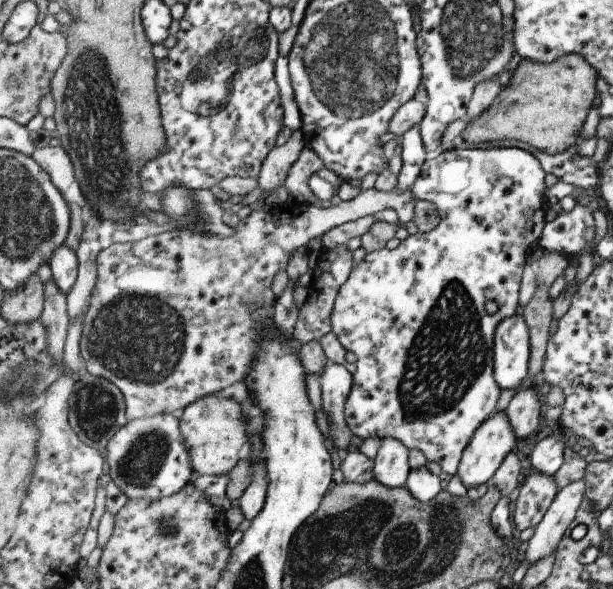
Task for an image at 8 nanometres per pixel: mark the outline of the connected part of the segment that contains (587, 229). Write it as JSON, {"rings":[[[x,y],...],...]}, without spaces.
{"rings":[[[577,204],[570,212],[563,212],[544,229],[540,239],[546,251],[563,252],[569,260],[578,259],[583,247],[595,237],[595,217],[589,207]]]}

